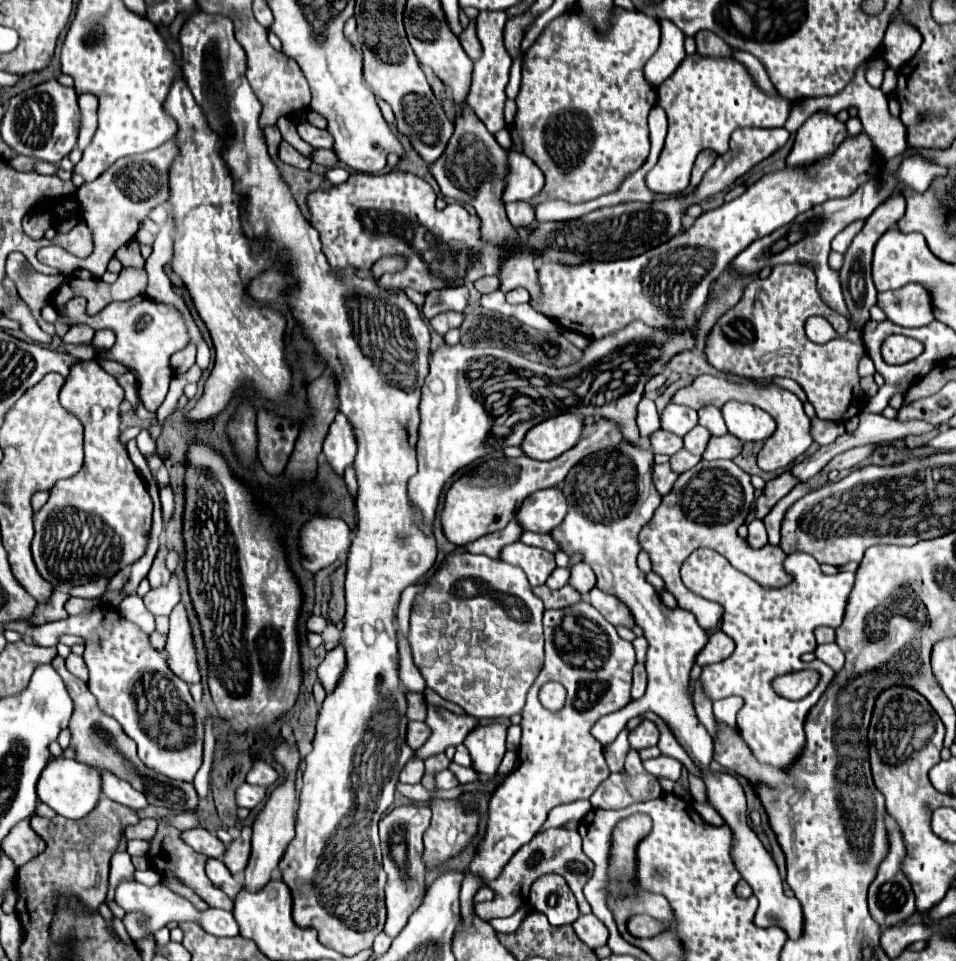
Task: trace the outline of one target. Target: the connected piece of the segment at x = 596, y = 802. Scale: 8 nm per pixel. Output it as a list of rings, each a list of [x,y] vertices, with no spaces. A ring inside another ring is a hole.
[[[630,750],[626,754],[626,764],[624,764],[624,772],[616,772],[610,774],[606,778],[606,782],[602,782],[598,786],[598,790],[592,794],[590,804],[592,808],[602,808],[602,810],[618,810],[618,808],[626,808],[632,802],[646,802],[646,800],[654,800],[658,796],[662,796],[662,786],[658,782],[656,776],[652,776],[650,772],[640,772],[640,756],[636,750]],[[630,766],[638,766],[634,774]]]

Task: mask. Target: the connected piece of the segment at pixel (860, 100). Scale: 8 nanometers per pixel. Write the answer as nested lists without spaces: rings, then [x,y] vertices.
[[[862,64],[862,66],[858,68],[856,76],[854,76],[852,82],[846,86],[846,90],[842,90],[842,92],[836,94],[836,96],[822,96],[812,98],[812,100],[800,100],[798,103],[792,102],[790,116],[788,116],[786,124],[784,124],[784,128],[786,128],[788,132],[796,132],[796,130],[798,130],[814,112],[818,112],[818,110],[824,110],[824,112],[830,112],[830,114],[838,114],[840,110],[855,107],[860,110],[860,120],[862,120],[862,124],[864,124],[864,132],[874,140],[874,146],[876,146],[878,154],[880,154],[884,160],[890,160],[892,156],[902,154],[902,152],[908,148],[908,144],[906,144],[906,128],[904,128],[904,124],[902,124],[896,116],[892,116],[892,114],[888,112],[888,98],[882,94],[882,90],[872,88],[872,86],[866,82],[866,78],[864,78],[864,68],[866,68],[866,64]]]

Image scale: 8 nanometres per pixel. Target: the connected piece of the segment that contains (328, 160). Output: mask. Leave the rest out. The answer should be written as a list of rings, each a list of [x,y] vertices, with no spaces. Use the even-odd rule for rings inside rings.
[[[322,148],[312,150],[310,160],[312,160],[312,162],[316,162],[316,164],[320,164],[320,166],[326,166],[326,168],[332,168],[332,166],[336,166],[336,164],[338,164],[336,154],[332,154],[330,150],[322,150]]]

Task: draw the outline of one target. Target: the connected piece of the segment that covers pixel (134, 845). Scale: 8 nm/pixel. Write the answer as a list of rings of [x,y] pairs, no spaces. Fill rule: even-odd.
[[[129,840],[127,842],[126,851],[131,856],[146,856],[149,850],[149,845],[146,841],[143,840]]]

